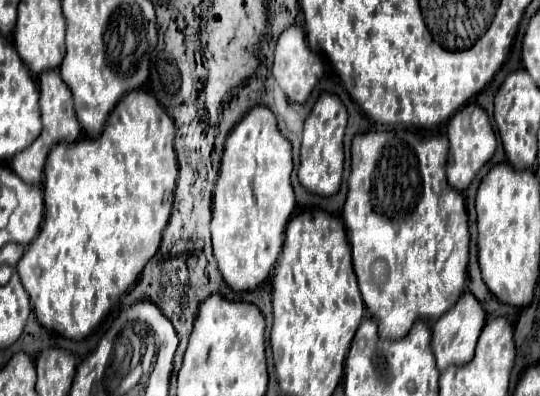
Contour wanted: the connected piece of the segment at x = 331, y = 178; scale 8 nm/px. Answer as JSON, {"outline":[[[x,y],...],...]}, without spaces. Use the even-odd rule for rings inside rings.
{"outline":[[[323,93],[311,115],[305,121],[305,129],[303,129],[303,141],[301,141],[301,155],[299,155],[299,183],[315,195],[335,195],[339,191],[341,185],[341,177],[343,177],[343,131],[347,125],[347,109],[343,107],[343,103],[331,95],[331,93]]]}

